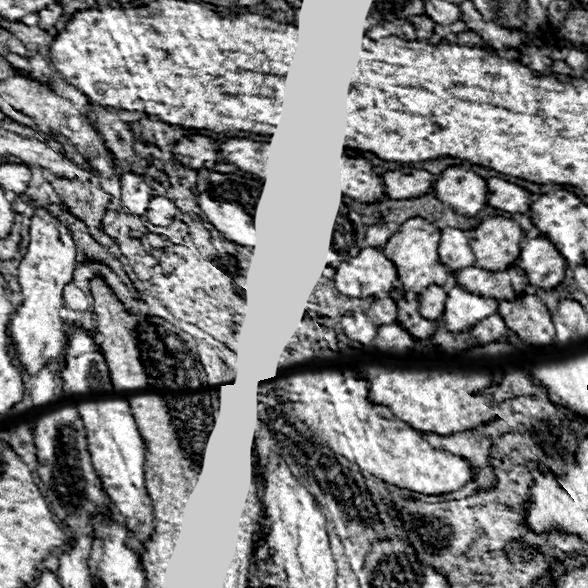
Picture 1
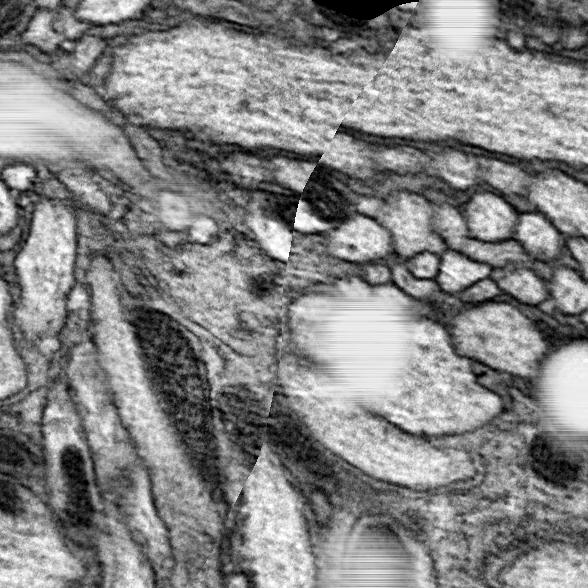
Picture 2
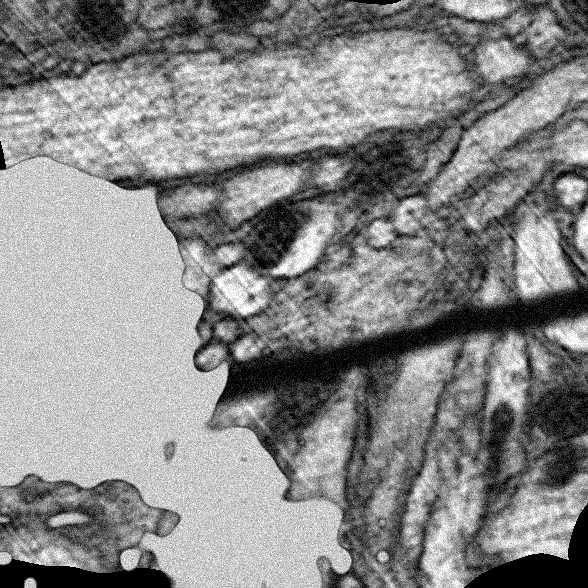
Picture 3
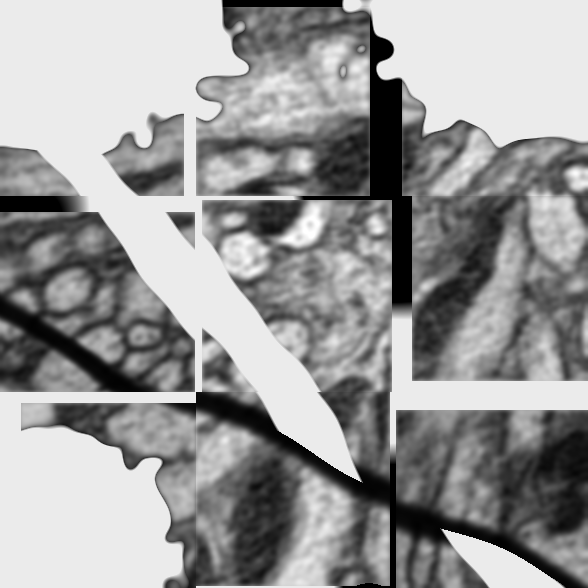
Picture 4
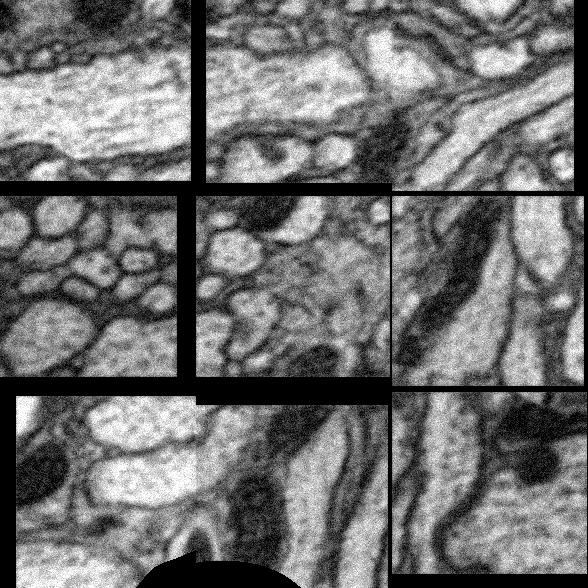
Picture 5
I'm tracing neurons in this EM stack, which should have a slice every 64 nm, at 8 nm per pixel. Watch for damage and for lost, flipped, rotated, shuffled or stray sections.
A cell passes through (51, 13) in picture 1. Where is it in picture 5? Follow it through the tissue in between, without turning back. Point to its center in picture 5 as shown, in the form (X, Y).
(498, 62)

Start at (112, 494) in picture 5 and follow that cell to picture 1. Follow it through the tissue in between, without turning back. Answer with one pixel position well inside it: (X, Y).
(339, 411)

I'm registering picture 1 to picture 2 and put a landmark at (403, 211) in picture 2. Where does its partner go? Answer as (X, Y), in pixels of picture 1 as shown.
(415, 242)

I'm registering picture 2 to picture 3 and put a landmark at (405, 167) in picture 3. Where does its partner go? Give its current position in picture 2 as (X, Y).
(182, 164)

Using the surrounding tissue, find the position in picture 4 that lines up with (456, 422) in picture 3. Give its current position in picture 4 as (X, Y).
(468, 474)

